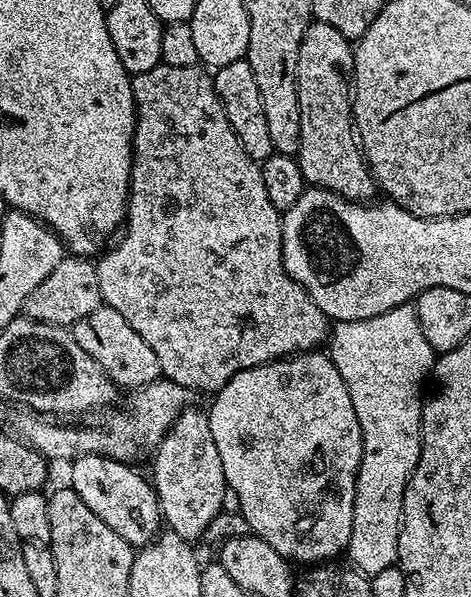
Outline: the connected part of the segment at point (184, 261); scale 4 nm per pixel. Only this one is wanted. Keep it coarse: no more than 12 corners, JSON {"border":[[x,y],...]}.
{"border":[[132,76],[101,301],[215,394],[319,349],[212,76]]}

